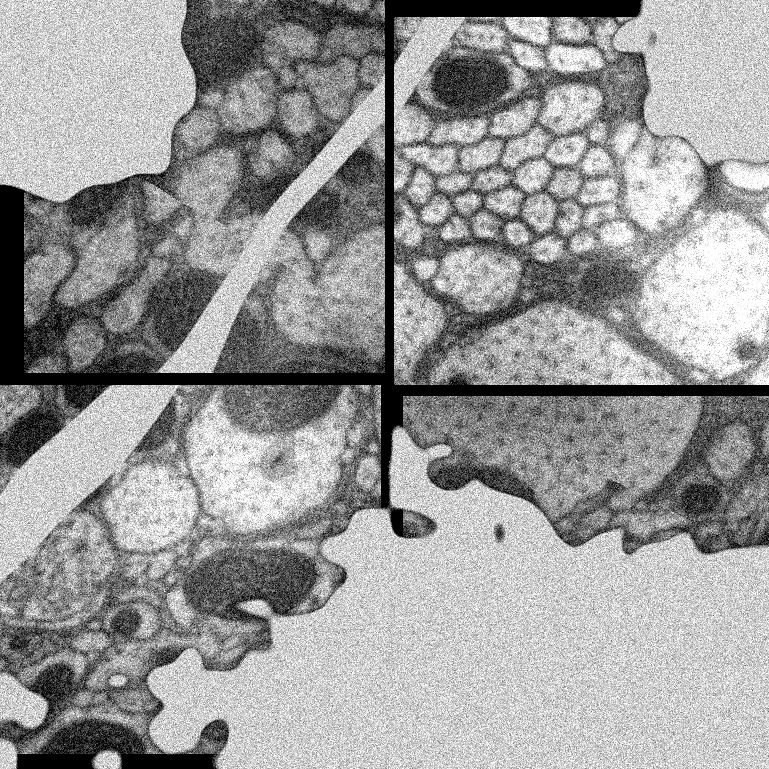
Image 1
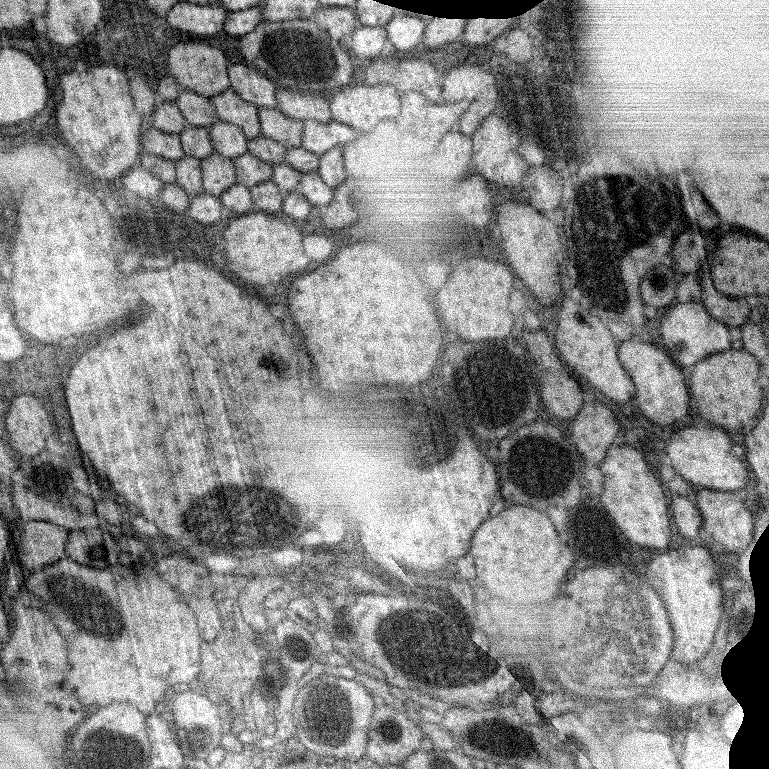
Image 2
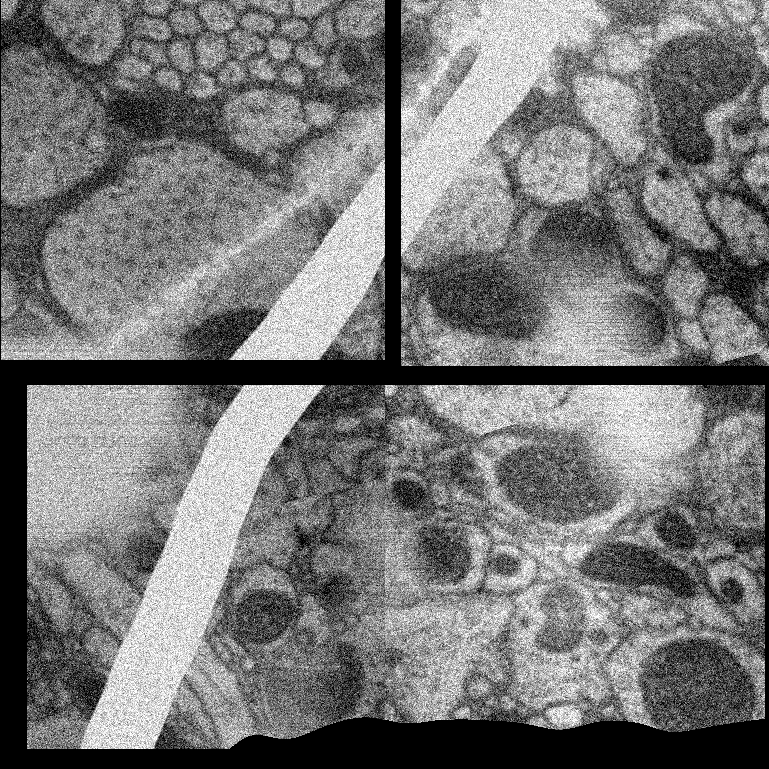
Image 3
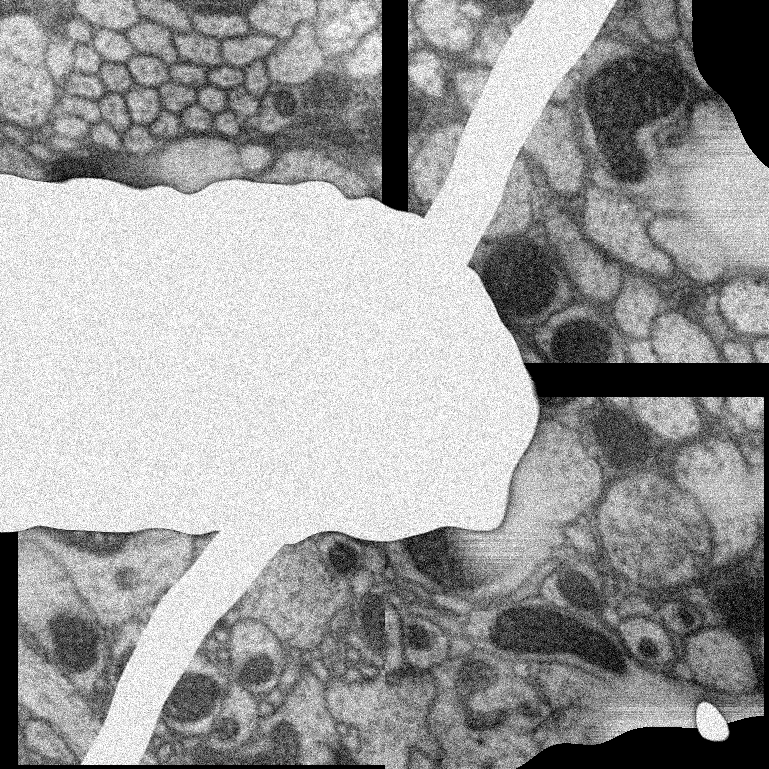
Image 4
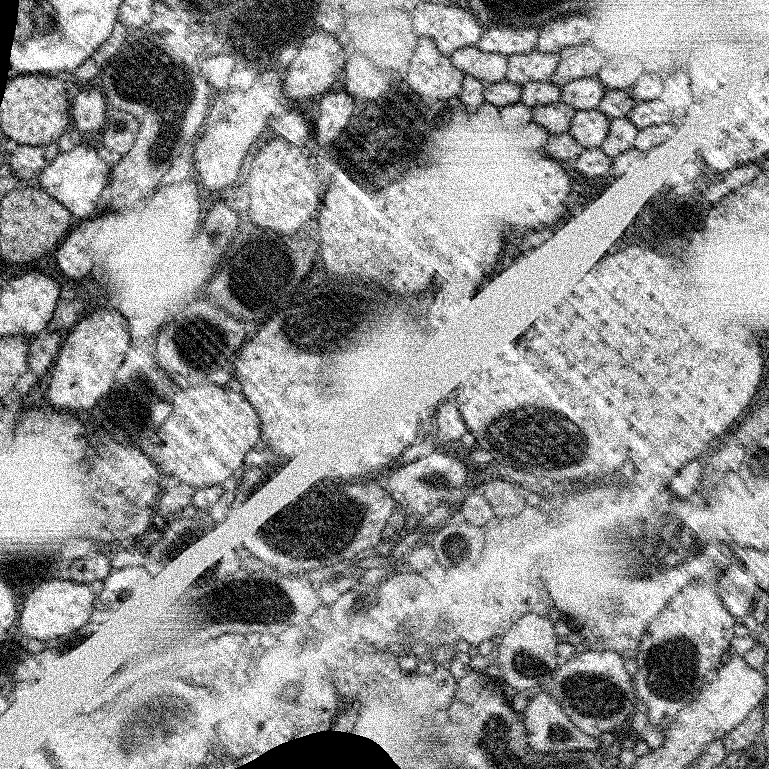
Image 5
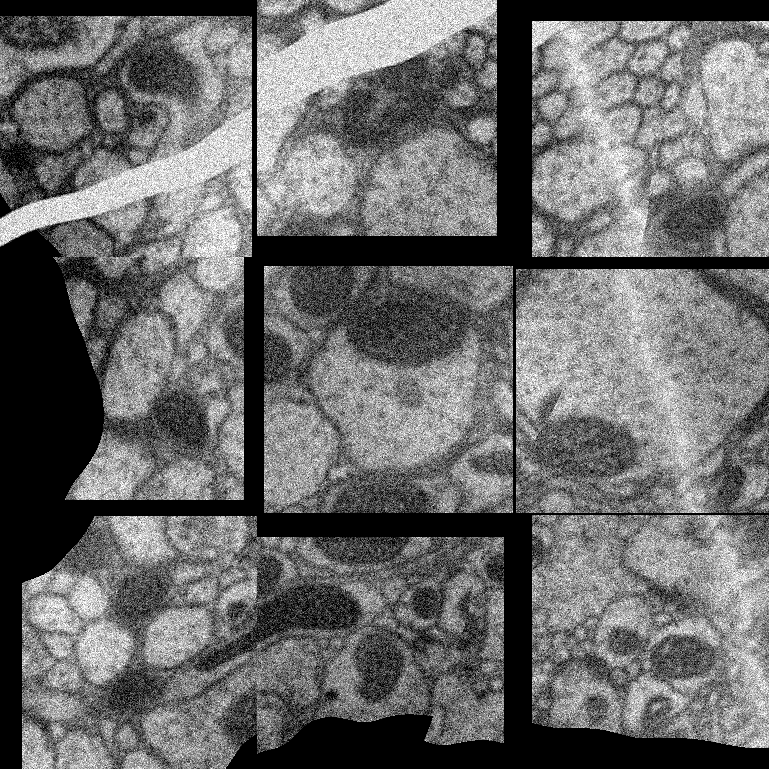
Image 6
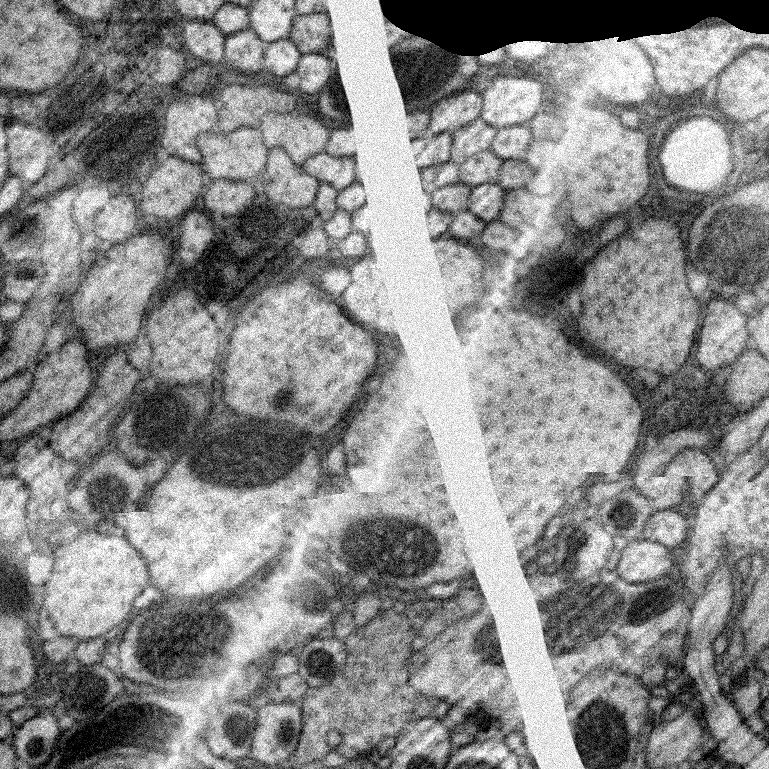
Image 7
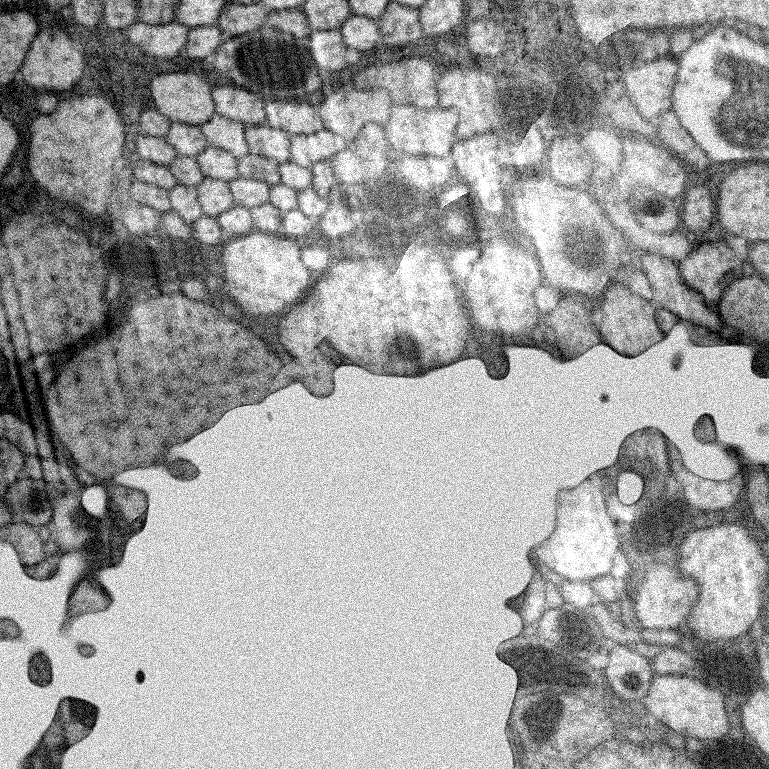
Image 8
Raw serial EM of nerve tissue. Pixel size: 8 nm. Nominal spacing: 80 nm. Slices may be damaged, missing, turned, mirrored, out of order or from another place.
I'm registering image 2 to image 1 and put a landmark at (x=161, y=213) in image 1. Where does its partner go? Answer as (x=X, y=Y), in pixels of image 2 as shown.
(x=539, y=285)

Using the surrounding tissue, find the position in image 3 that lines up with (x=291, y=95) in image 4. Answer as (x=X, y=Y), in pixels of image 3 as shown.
(x=357, y=52)

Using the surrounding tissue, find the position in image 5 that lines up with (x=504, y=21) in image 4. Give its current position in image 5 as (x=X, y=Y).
(x=255, y=67)

